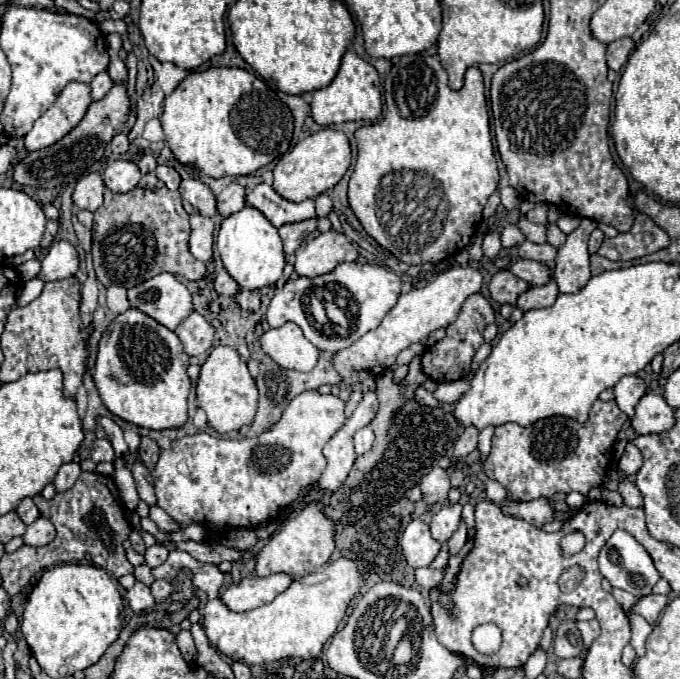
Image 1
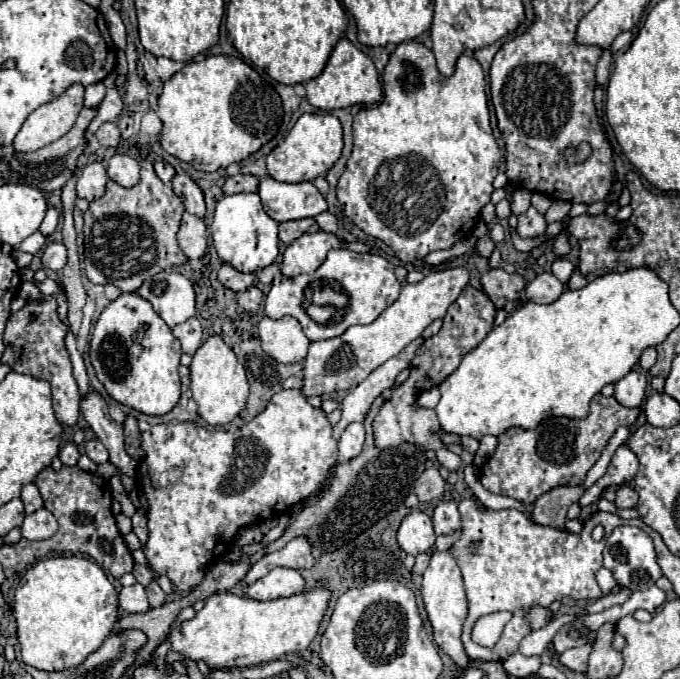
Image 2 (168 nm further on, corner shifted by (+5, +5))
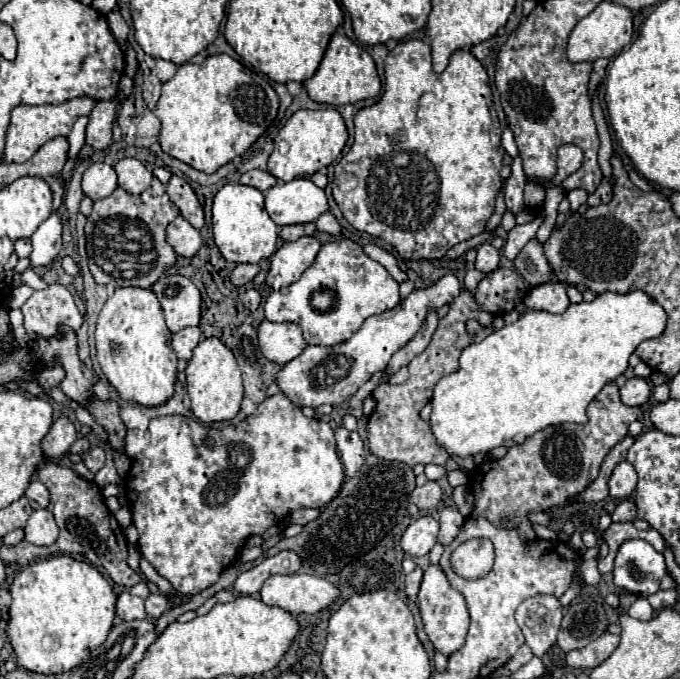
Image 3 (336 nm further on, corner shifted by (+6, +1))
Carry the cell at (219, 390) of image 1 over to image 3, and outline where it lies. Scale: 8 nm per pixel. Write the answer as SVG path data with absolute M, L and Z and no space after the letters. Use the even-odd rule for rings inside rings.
M216 337L204 339L194 349L194 357L188 361L186 367L186 389L192 401L192 413L202 423L230 421L238 415L244 397L242 373L232 351Z

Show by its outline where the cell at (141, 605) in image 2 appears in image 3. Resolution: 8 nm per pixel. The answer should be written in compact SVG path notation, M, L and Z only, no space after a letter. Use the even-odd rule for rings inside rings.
M128 591L118 595L116 603L116 615L122 621L134 621L134 619L148 619L146 609L144 609L144 599L130 595Z

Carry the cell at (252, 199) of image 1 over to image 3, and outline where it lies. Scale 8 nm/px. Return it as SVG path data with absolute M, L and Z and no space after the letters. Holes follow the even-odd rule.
M294 179L290 183L276 183L264 193L266 211L270 219L284 227L296 223L312 223L328 211L324 189L316 187L310 179Z

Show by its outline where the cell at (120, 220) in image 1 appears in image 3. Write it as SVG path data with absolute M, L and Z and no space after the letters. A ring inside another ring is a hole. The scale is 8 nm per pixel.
M152 177L152 183L140 195L130 195L124 189L116 189L112 195L94 201L94 209L86 221L86 251L88 251L88 267L98 285L114 285L114 287L152 287L158 277L176 263L176 251L166 243L166 227L180 215L180 209L170 203L166 187Z

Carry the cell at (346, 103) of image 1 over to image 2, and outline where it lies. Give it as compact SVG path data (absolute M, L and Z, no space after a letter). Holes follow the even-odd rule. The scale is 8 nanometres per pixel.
M341 37L335 49L331 51L329 61L321 71L321 75L317 75L315 79L309 79L305 83L305 89L307 89L307 101L313 107L319 107L321 111L333 111L333 109L343 109L351 105L373 105L373 103L379 103L383 97L379 73L373 61L345 37Z

